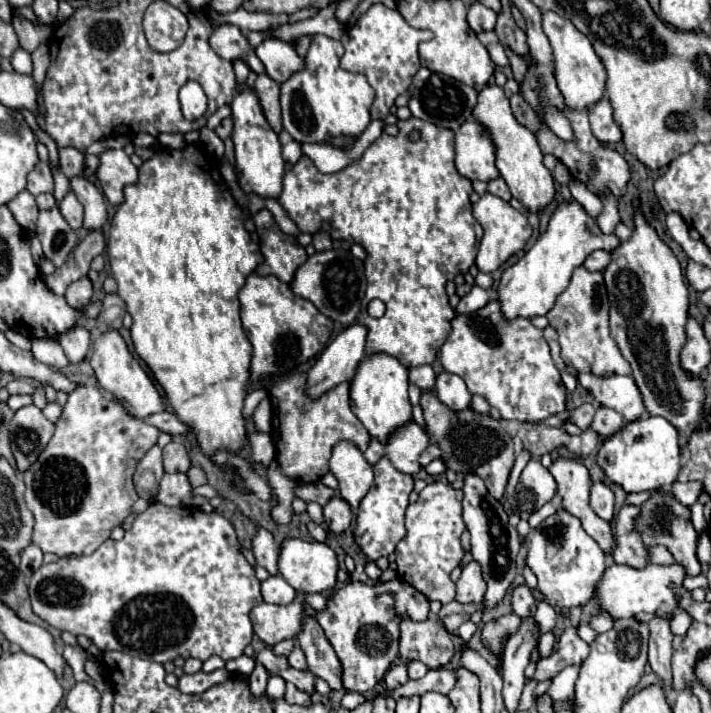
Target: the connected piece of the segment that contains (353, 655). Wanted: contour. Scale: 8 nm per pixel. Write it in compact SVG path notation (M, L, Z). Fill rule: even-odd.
M389 580L381 584L363 584L363 582L347 582L343 588L335 590L329 600L327 608L323 612L315 612L315 618L319 626L323 628L329 644L335 648L337 658L343 666L343 688L353 692L369 692L373 690L385 676L387 668L397 660L399 656L399 620L411 618L411 620L425 620L429 616L429 602L427 598L411 588L405 580Z

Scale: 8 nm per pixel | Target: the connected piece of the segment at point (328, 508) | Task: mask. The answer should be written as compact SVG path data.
M333 496L325 506L323 506L323 514L325 514L325 522L329 524L333 534L341 534L343 530L347 530L353 522L353 512L351 506L341 498L341 496Z

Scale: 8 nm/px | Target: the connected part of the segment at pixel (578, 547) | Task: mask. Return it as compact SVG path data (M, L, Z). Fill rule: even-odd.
M559 508L553 516L549 516L539 528L529 534L529 554L527 564L537 576L537 588L545 596L551 606L573 608L583 606L593 598L595 584L599 576L605 572L605 554L599 544L587 536L581 526L581 520L571 516L567 510ZM553 528L553 536L551 530Z

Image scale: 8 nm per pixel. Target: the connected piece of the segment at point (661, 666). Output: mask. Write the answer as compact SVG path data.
M655 616L655 620L647 622L649 626L649 664L653 672L665 682L663 690L671 692L671 654L673 654L673 632L671 632L671 616Z

